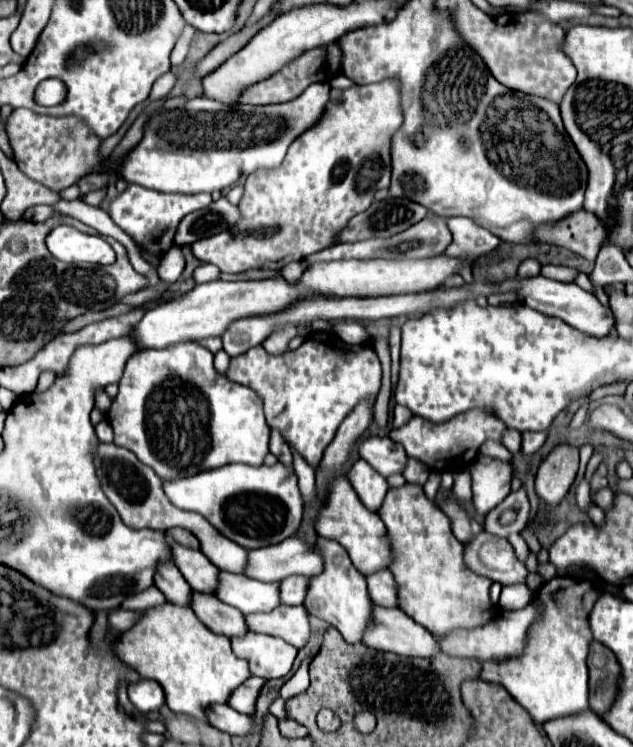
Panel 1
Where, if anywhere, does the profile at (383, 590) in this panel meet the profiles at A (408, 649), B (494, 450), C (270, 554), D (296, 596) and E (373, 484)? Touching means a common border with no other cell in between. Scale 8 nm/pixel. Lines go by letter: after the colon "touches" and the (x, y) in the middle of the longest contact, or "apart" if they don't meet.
A: touches (386, 606)
B: apart
C: apart
D: apart
E: apart

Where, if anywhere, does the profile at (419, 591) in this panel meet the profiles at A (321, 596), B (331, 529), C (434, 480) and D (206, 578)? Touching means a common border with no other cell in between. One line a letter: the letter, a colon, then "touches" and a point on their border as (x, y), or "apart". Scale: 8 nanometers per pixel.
A: apart
B: touches (386, 538)
C: touches (425, 494)
D: apart

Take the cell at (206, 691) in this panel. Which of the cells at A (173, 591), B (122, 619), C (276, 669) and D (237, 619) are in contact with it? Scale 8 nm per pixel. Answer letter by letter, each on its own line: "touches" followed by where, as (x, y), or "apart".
A: touches (177, 605)
B: touches (131, 626)
C: touches (240, 657)
D: touches (206, 625)

